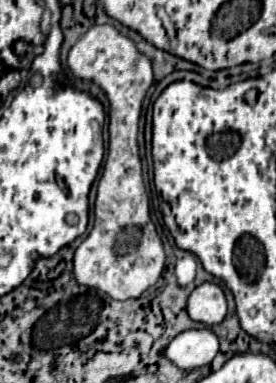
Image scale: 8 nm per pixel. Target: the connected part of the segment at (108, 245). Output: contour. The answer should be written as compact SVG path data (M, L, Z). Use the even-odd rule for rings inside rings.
M101 24L93 26L87 30L87 34L71 48L67 56L67 66L77 78L93 80L97 82L109 102L109 156L103 166L103 174L99 178L99 188L97 188L97 200L95 200L95 226L89 232L89 236L79 244L75 250L73 258L73 274L79 284L103 290L115 300L127 300L127 298L139 298L149 286L157 282L157 278L163 272L165 266L165 252L155 224L149 216L149 198L145 192L143 176L141 176L141 160L139 160L139 150L137 150L137 126L141 118L141 104L143 98L153 84L153 66L151 60L137 50L137 44L117 32L113 24Z

